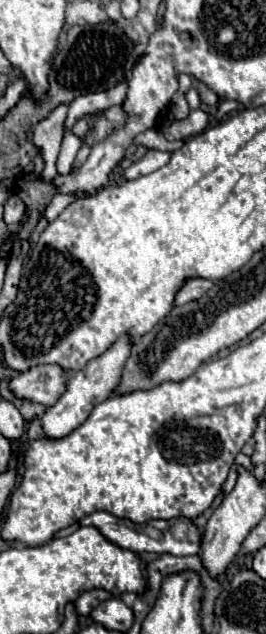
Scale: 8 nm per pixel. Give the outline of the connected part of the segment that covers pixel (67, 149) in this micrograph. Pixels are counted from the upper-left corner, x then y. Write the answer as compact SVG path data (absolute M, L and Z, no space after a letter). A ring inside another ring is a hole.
M63 135L63 143L61 143L61 153L59 153L59 159L57 159L57 171L59 175L67 175L71 171L71 165L73 165L73 159L79 151L83 143L77 143L77 139L73 139L73 135Z

